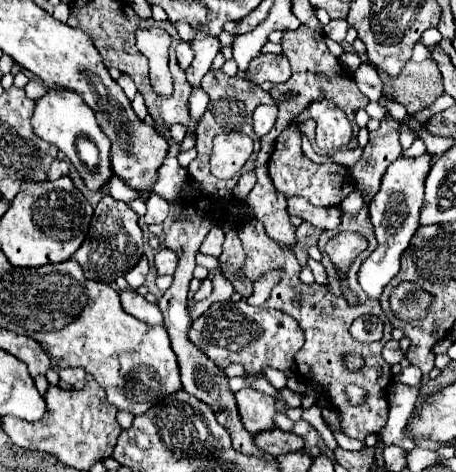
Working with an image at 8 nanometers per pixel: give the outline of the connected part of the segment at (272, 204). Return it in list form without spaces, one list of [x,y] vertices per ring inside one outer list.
[[[257,167],[255,171],[257,171],[257,185],[247,195],[247,205],[251,207],[255,217],[265,225],[269,237],[275,239],[281,247],[293,251],[297,245],[295,237],[297,227],[289,219],[287,199],[273,187],[267,167]]]

